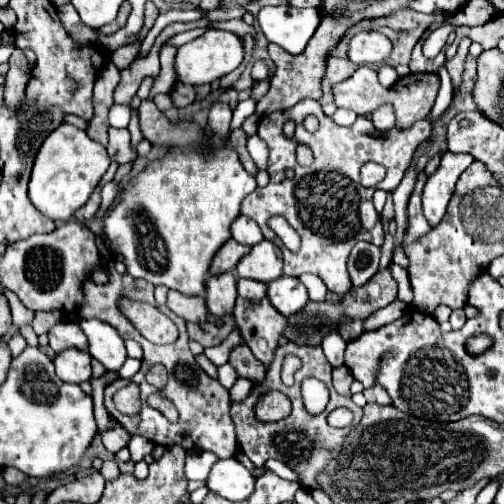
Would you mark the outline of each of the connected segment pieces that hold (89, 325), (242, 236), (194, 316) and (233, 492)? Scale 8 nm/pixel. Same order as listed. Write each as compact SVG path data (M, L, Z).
M76 312L68 314L68 320L80 324L82 332L88 338L90 356L100 360L106 366L106 370L118 372L126 360L124 340L118 336L118 332L102 320L78 320Z
M238 216L234 220L234 224L230 226L230 230L232 230L232 238L236 242L246 244L246 246L254 246L254 244L264 240L264 236L262 236L260 228L254 224L254 220L250 220L246 216Z
M168 290L166 306L186 322L204 322L208 318L204 296L186 296L178 290Z
M228 458L212 466L206 486L226 500L246 500L254 492L254 482L256 478L236 458Z

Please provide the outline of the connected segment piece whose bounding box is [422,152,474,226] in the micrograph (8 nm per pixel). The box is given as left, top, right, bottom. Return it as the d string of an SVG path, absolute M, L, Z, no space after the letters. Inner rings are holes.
M446 152L442 156L438 170L428 178L428 182L424 186L424 194L422 194L424 216L430 222L430 226L436 226L442 220L442 216L446 214L446 206L454 192L456 180L472 162L474 162L474 158L470 154Z

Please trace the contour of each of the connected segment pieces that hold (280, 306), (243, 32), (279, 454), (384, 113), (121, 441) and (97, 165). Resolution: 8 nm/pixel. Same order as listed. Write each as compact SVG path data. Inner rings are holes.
M280 276L278 280L272 280L266 284L266 296L272 302L272 306L282 314L282 316L292 316L298 310L302 310L308 302L308 292L306 286L298 278L290 276Z
M232 19L228 21L213 21L209 25L210 28L227 30L234 32L238 37L244 38L247 34L250 33L252 38L256 40L256 30L252 25L246 24L242 19Z
M282 342L276 348L274 360L272 360L272 364L270 364L270 368L266 372L266 378L260 384L260 388L252 388L252 392L248 394L246 400L232 402L230 404L230 416L232 416L232 422L236 426L236 442L238 442L238 448L240 448L242 454L246 454L252 460L252 464L256 468L262 468L266 464L266 460L274 458L274 460L284 462L294 472L298 472L306 488L318 488L316 474L322 472L322 468L328 464L328 460L332 460L332 458L338 456L338 450L340 450L344 438L350 432L350 428L332 428L326 422L326 418L332 412L332 408L348 408L348 410L352 410L352 414L354 414L352 424L358 424L360 418L362 418L362 408L358 408L348 396L340 396L332 388L332 368L330 368L328 360L324 358L324 352L322 352L320 346L312 348L312 346L298 346L294 342ZM288 354L294 354L294 356L298 356L302 360L302 368L294 374L294 384L290 388L284 386L282 380L280 380L280 366L282 366L284 356L288 356ZM306 376L314 376L314 378L322 380L328 386L328 390L330 390L330 404L328 404L326 412L320 414L320 416L310 416L304 410L304 406L302 406L300 382ZM272 390L278 390L278 392L282 392L284 396L290 398L290 402L292 402L292 414L288 418L284 418L282 422L260 422L260 420L254 420L254 402L260 400L260 396L264 396L266 392L272 392Z
M384 104L384 108L378 108L372 114L372 122L380 132L386 132L394 126L394 110L390 108L390 104Z
M114 422L114 426L110 430L102 432L102 444L104 444L104 448L110 454L116 454L118 450L126 448L130 438L132 438L132 434L122 424L118 424L118 422Z
M62 124L42 144L30 178L30 200L32 204L52 220L68 220L78 208L86 204L100 178L110 166L108 152L102 144L94 142L84 130Z

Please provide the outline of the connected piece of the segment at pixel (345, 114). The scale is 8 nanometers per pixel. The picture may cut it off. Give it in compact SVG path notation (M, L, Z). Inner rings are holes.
M338 108L330 118L332 118L336 124L340 124L340 126L350 126L350 124L354 124L356 114L350 112L350 110L342 110L342 108Z

